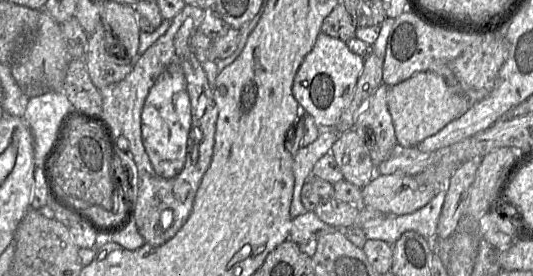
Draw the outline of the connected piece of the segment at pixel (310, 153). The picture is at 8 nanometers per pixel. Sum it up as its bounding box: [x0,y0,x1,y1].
[290,129,341,219]

